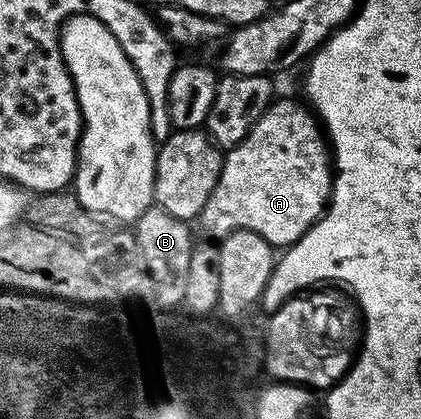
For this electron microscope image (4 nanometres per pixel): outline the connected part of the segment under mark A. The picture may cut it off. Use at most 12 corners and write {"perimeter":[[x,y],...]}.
{"perimeter":[[303,102],[269,103],[223,156],[209,240],[287,249],[327,208],[334,164]]}

